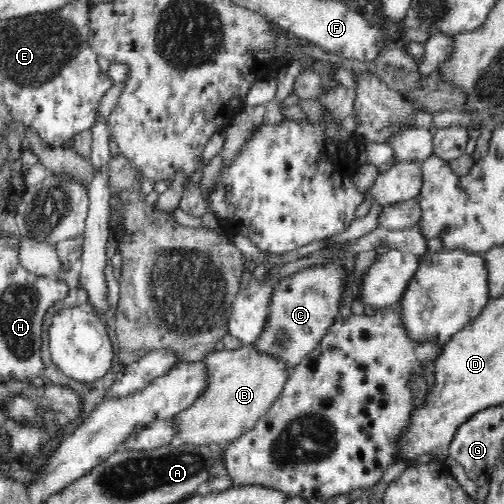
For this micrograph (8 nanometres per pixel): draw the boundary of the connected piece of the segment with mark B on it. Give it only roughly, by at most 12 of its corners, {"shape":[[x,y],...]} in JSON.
{"shape":[[254,343],[209,353],[174,443],[240,438],[293,370]]}

